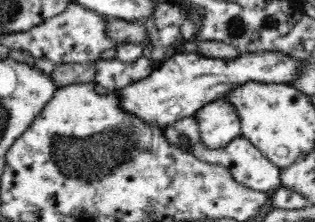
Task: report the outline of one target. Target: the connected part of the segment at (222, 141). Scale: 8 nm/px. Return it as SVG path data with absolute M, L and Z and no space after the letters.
M227 99L215 100L196 114L201 141L207 148L227 146L231 140L241 136L237 109Z

